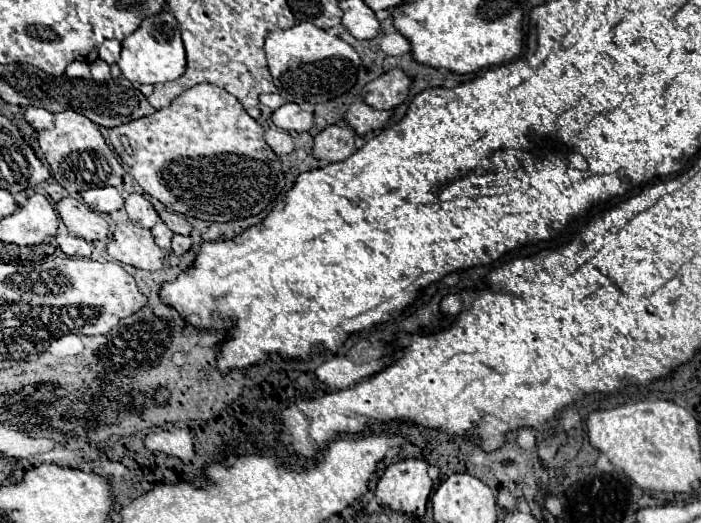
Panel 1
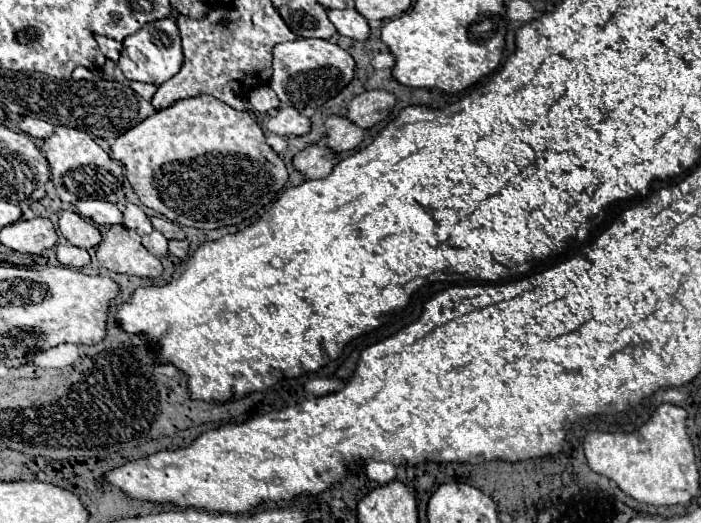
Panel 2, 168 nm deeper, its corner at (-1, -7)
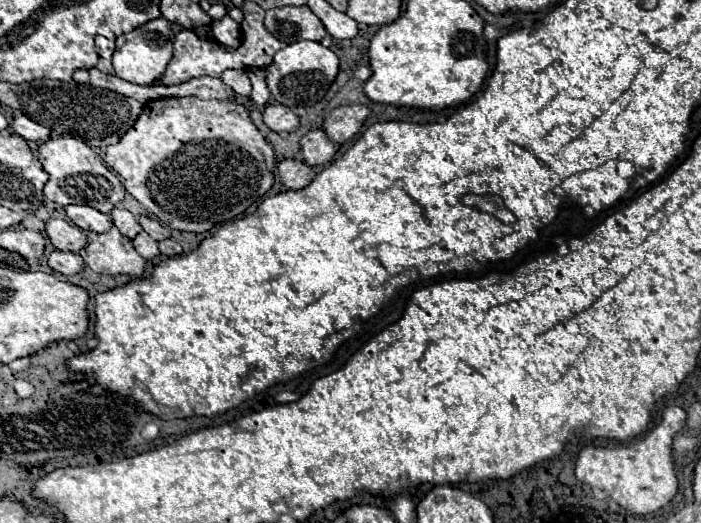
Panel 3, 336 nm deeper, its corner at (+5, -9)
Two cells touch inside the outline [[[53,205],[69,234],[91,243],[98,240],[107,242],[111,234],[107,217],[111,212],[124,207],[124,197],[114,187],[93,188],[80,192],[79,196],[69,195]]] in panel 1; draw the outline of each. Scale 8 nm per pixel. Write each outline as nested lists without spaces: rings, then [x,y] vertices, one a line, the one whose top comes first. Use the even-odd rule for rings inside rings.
[[[114,187],[85,190],[80,192],[79,198],[91,210],[95,210],[95,212],[99,212],[99,214],[107,217],[111,212],[121,210],[124,207],[124,197]]]
[[[69,195],[53,204],[69,234],[88,242],[108,241],[107,216],[91,210],[79,196]]]

